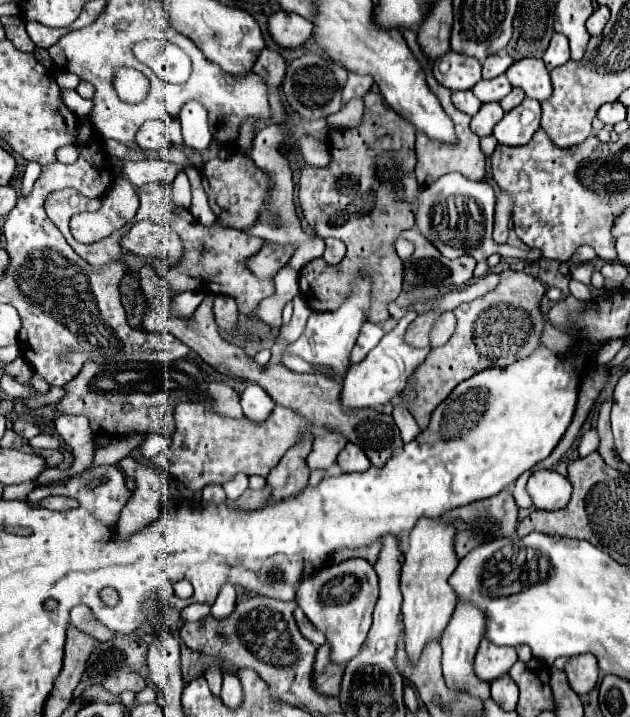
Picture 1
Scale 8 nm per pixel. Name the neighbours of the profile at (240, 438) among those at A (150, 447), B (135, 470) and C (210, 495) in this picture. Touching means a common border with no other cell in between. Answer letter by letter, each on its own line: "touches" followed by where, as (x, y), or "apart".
A: touches (164, 449)
B: touches (157, 468)
C: touches (210, 483)

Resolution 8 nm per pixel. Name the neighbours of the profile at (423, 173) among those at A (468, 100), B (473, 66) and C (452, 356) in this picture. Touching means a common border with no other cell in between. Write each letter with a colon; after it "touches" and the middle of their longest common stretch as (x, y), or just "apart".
A: touches (457, 108)
B: touches (437, 80)
C: apart

